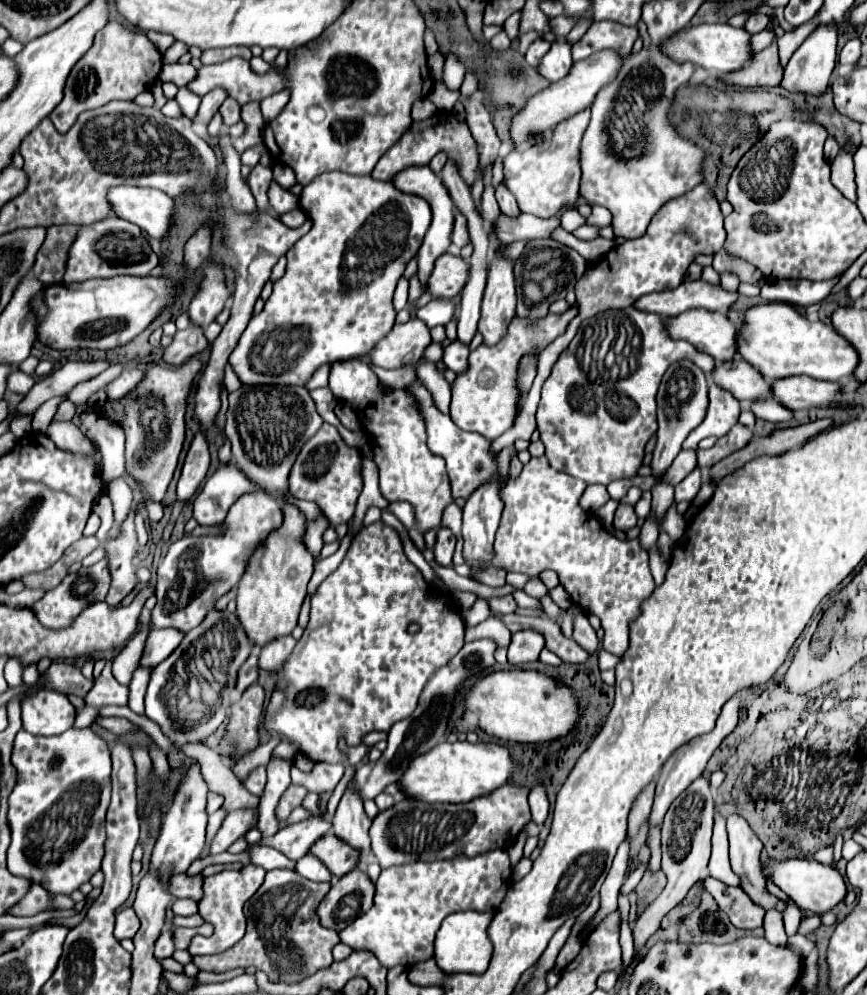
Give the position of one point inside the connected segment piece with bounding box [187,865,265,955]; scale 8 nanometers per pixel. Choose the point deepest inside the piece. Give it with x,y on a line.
224,894

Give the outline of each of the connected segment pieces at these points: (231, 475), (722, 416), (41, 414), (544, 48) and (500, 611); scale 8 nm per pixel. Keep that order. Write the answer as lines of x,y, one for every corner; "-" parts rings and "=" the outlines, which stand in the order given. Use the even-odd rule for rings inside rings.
235,461
221,463
217,471
207,479
203,491
193,501
193,517
199,525
219,525
229,507
245,493
263,491
255,485
237,465
=
709,387
709,409
699,427
685,439
683,449
697,449
697,443
705,437
723,437
737,423
741,413
739,401
729,395
729,391
721,391
721,387
=
53,397
53,399
45,401
45,403
35,411
35,415
33,415
33,431
35,431
35,433
45,433
45,431
47,431
53,415
57,413
59,403
65,401
65,399
67,399
67,397
=
537,39
531,43
527,55
525,55
525,61
531,65
531,67
539,67
539,61
543,59
543,55
549,51
549,43
543,41
543,39
=
503,595
503,597
491,597
487,599
489,609
493,615
507,615
507,613
515,613
517,611
517,603
511,595

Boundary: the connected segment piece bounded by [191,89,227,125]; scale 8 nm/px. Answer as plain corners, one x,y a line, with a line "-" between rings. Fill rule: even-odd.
213,89
207,95
203,95
201,105
197,115
191,119
193,123
201,123
201,125
209,125
209,121
213,119
213,115
217,113
217,109
221,107
221,103
227,99
227,95
221,89

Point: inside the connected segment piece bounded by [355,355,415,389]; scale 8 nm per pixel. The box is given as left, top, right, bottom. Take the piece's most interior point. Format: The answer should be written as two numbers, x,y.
399,378

